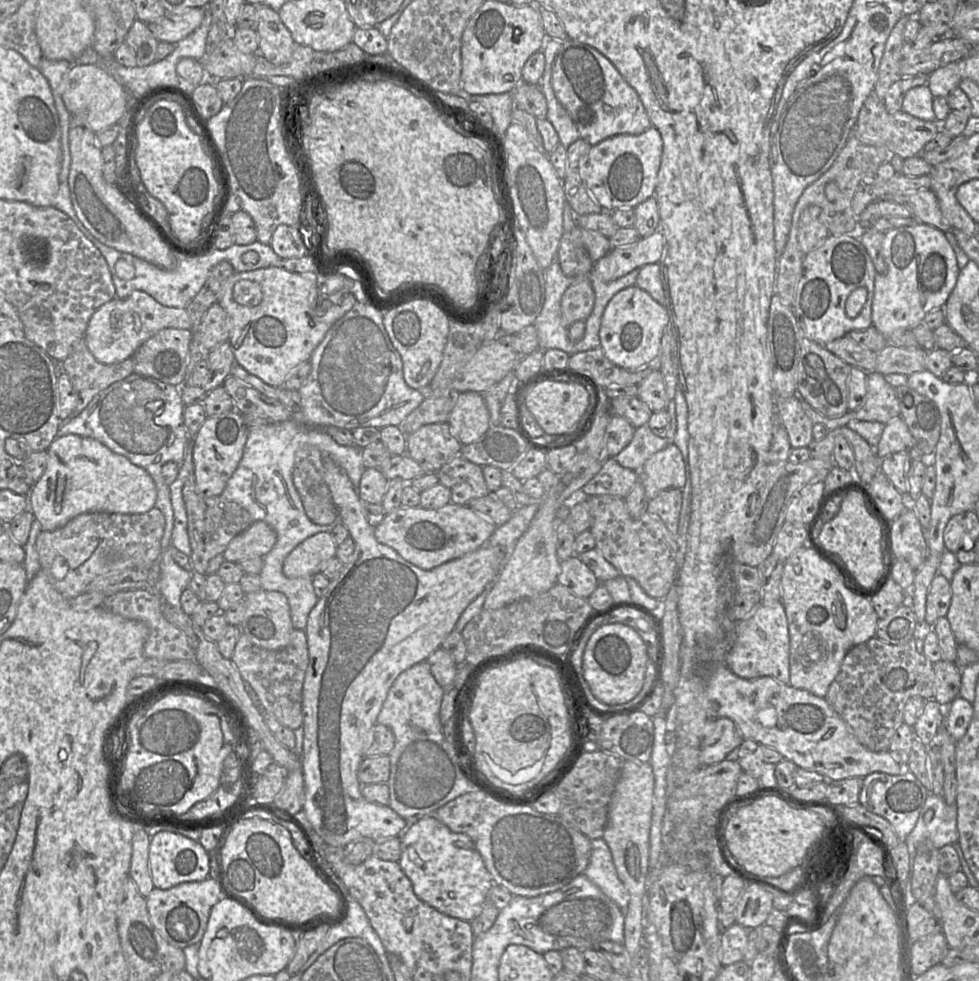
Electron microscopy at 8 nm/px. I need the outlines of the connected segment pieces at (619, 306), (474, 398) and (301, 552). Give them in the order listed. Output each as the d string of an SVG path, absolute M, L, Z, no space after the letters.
M636 285L616 293L605 307L599 330L600 347L615 365L639 370L655 361L661 350L665 328L670 323L667 309Z
M455 393L454 406L447 423L451 434L462 445L478 441L491 427L490 414L482 393Z
M320 532L305 539L286 557L284 575L288 578L312 577L336 556L337 547L331 533Z

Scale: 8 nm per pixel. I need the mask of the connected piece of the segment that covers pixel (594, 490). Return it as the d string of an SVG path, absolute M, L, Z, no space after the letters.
M609 456L600 471L583 486L582 491L590 497L610 495L625 498L637 481L637 471L621 466Z

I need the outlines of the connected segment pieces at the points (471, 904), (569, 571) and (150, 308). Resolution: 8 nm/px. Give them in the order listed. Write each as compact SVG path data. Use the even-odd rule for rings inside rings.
M435 816L409 824L401 834L399 866L412 883L416 896L439 912L463 921L478 917L494 886L493 879L473 841L452 832Z
M577 555L562 560L560 566L561 572L557 583L578 597L587 599L600 584L593 572Z
M136 290L127 298L114 298L99 307L89 320L84 341L99 362L116 364L133 356L142 344L164 328L191 330L187 310L164 306L148 293Z

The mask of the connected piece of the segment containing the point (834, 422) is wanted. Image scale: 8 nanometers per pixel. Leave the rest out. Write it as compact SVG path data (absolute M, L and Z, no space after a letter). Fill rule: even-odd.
M867 372L867 392L862 406L848 411L842 416L824 416L815 411L806 401L801 400L801 402L805 413L812 422L823 424L830 431L846 427L851 420L877 421L886 424L890 420L900 417L896 389L877 372Z

